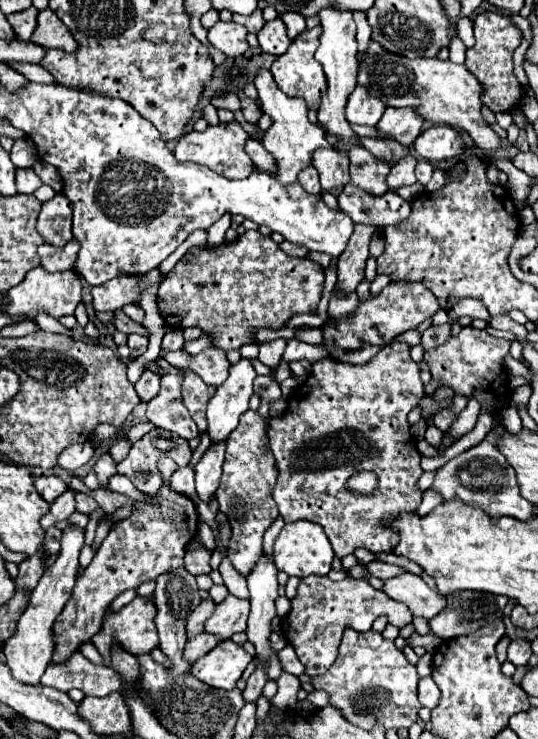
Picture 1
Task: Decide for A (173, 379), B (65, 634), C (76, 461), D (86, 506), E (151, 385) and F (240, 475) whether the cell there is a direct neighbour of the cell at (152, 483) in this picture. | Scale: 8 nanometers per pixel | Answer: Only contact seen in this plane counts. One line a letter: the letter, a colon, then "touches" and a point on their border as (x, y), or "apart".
A: touches (172, 432)
B: touches (160, 473)
C: apart
D: apart
E: apart
F: apart

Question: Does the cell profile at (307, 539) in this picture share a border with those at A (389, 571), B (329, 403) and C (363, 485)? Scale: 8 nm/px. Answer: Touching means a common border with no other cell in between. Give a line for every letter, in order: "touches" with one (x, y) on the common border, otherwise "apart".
A: apart
B: touches (322, 530)
C: apart

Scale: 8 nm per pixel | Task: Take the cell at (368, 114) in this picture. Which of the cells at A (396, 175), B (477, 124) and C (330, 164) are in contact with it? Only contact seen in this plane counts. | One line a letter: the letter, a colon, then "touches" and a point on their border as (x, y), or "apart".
A: apart
B: touches (371, 94)
C: apart

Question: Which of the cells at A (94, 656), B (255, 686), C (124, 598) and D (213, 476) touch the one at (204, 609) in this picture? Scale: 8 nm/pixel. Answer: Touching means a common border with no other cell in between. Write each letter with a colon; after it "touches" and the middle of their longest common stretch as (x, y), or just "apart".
A: apart
B: apart
C: apart
D: apart

